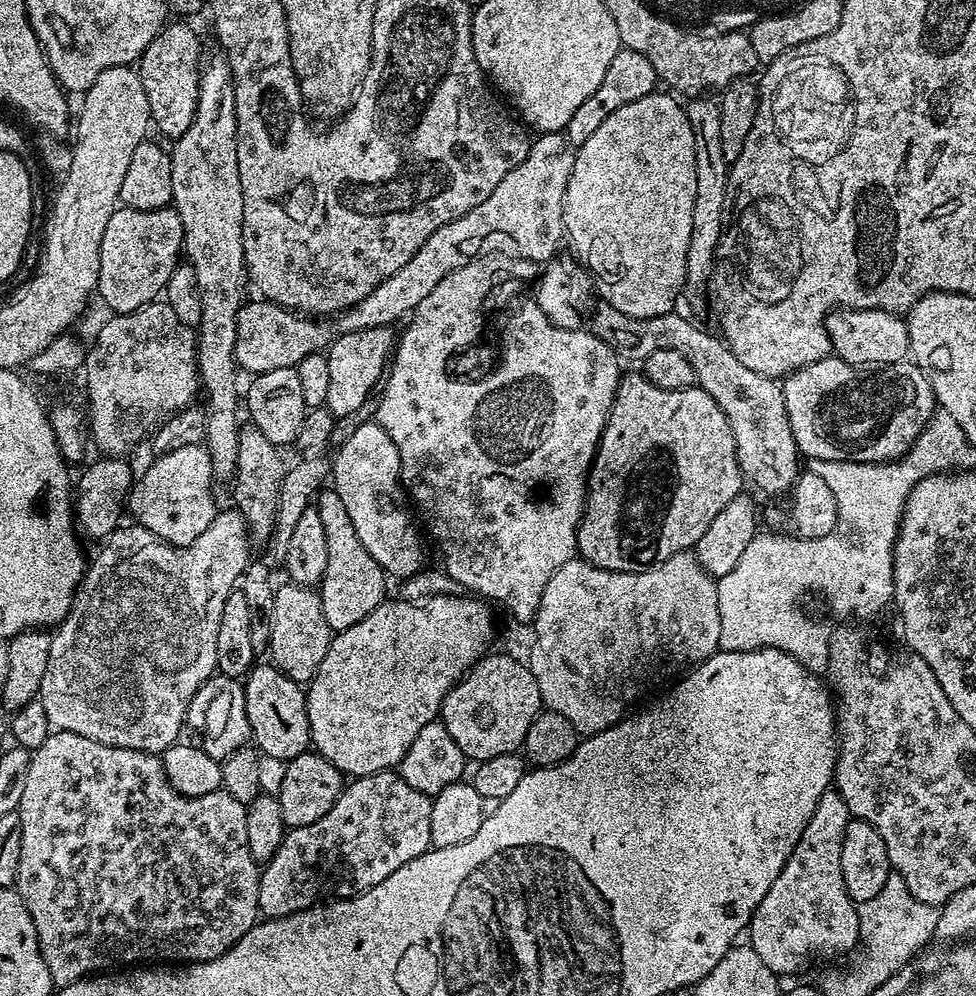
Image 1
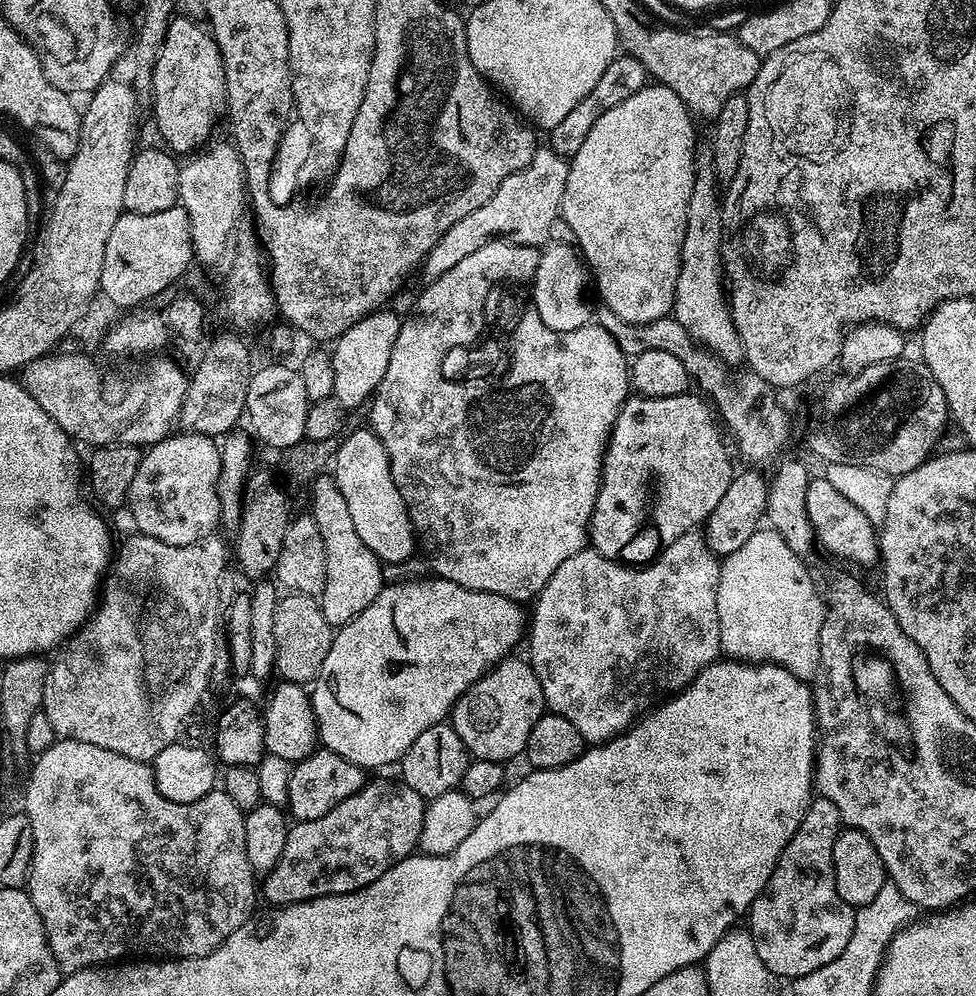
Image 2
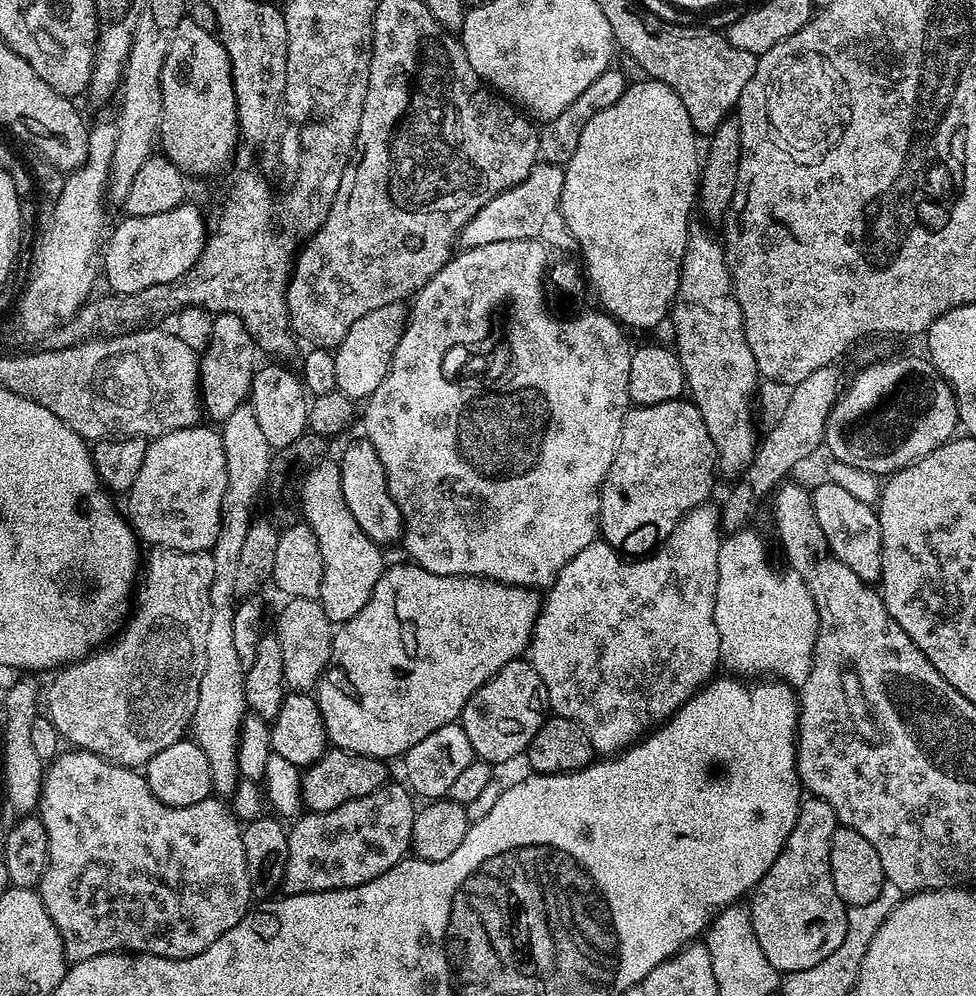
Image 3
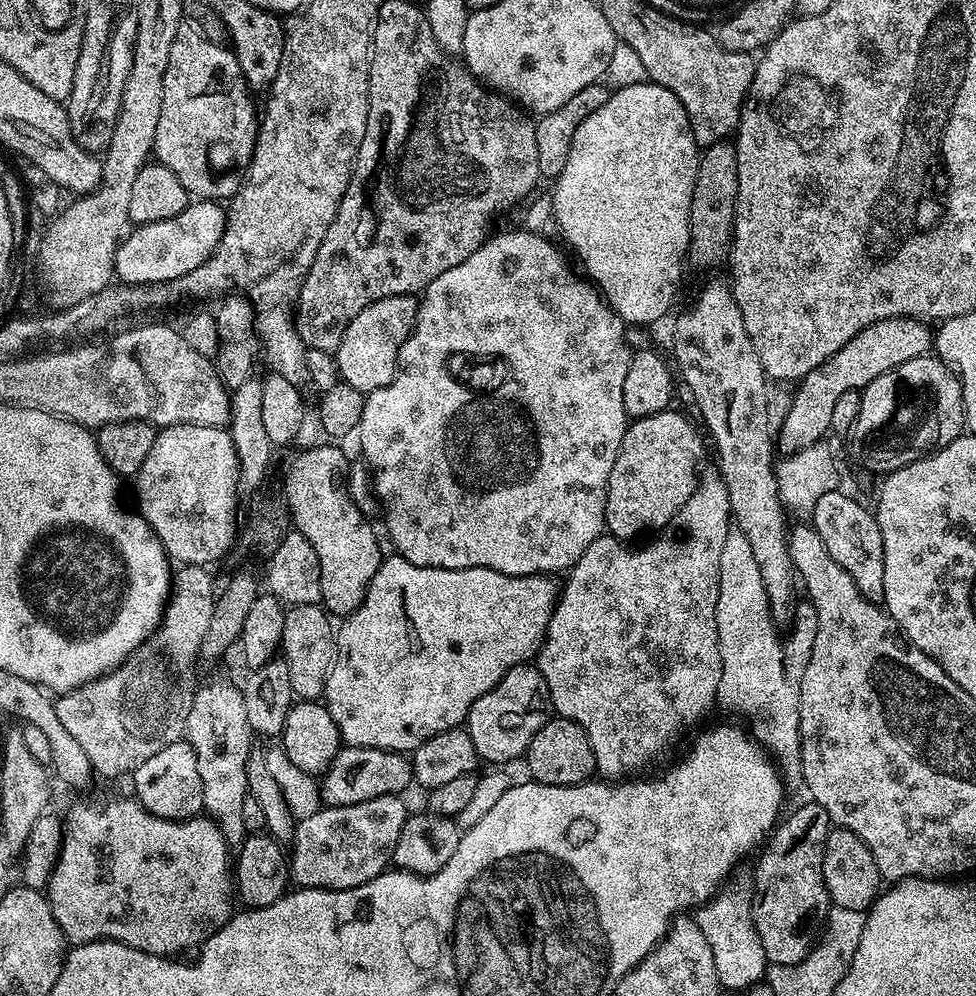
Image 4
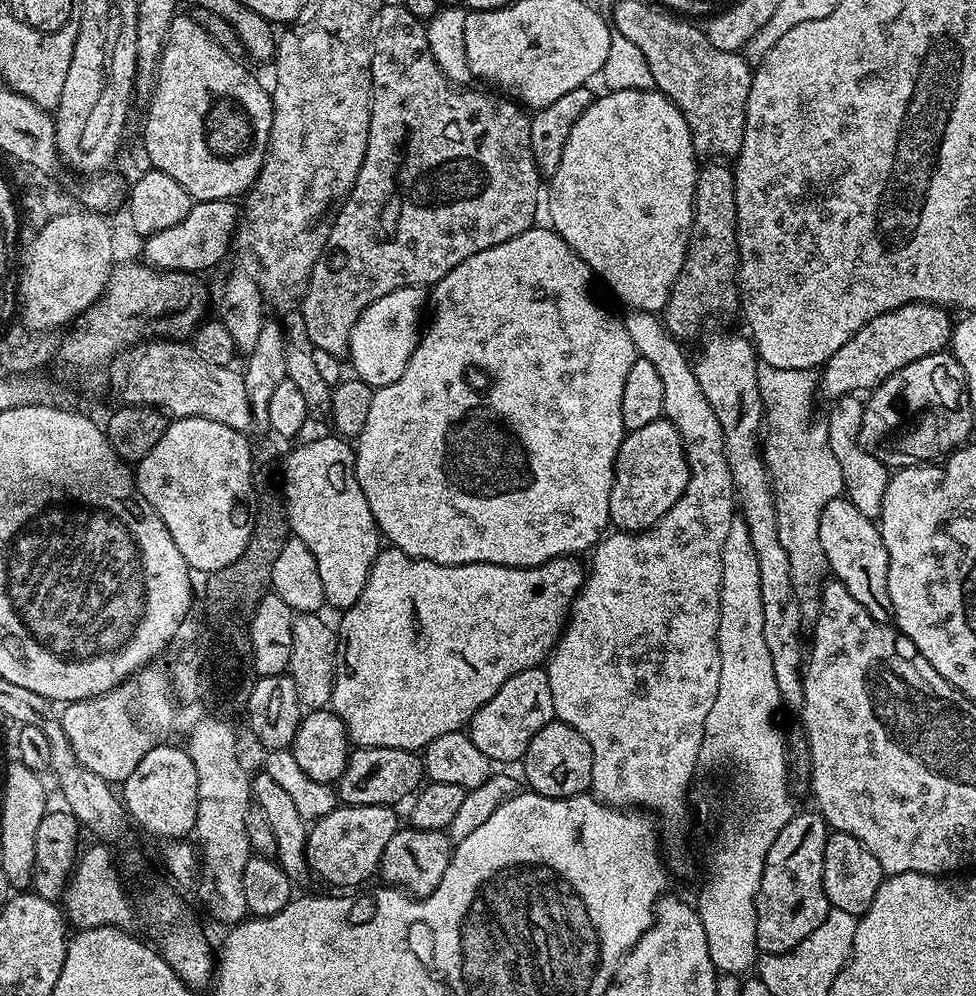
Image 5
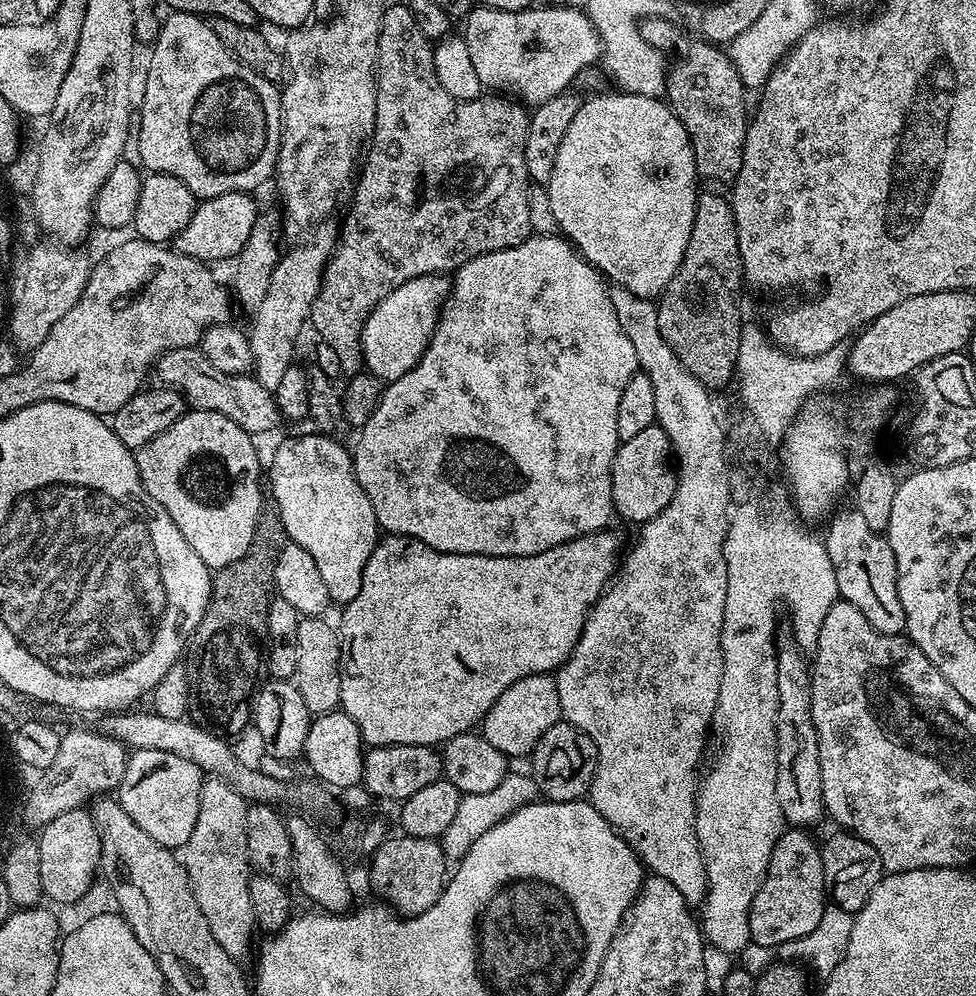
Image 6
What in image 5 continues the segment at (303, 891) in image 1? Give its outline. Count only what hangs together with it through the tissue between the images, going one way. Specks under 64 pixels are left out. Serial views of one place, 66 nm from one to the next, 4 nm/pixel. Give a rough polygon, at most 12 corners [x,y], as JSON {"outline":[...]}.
{"outline":[[339,806],[308,829],[308,867],[340,890],[377,875],[395,807]]}

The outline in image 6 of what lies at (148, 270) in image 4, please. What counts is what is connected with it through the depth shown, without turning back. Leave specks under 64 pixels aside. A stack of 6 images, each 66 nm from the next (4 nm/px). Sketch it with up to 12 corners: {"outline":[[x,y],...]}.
{"outline":[[249,193],[200,200],[176,251],[231,261],[258,205]]}

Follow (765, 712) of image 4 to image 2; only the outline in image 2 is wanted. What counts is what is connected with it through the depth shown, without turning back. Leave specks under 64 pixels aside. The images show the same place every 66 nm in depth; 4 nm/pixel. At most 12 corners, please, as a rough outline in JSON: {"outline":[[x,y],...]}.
{"outline":[[782,534],[723,557],[720,650],[820,672],[826,600]]}

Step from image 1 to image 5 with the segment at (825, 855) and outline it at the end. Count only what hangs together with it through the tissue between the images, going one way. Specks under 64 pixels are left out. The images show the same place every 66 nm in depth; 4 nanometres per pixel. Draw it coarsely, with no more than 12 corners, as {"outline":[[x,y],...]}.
{"outline":[[819,811],[774,838],[756,895],[757,949],[788,952],[826,918]]}

